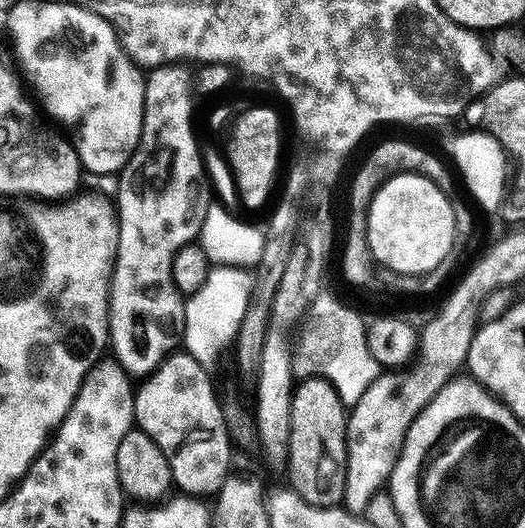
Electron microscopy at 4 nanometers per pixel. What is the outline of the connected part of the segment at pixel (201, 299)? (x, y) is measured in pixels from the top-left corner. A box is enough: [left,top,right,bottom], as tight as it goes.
[182,266,252,370]

